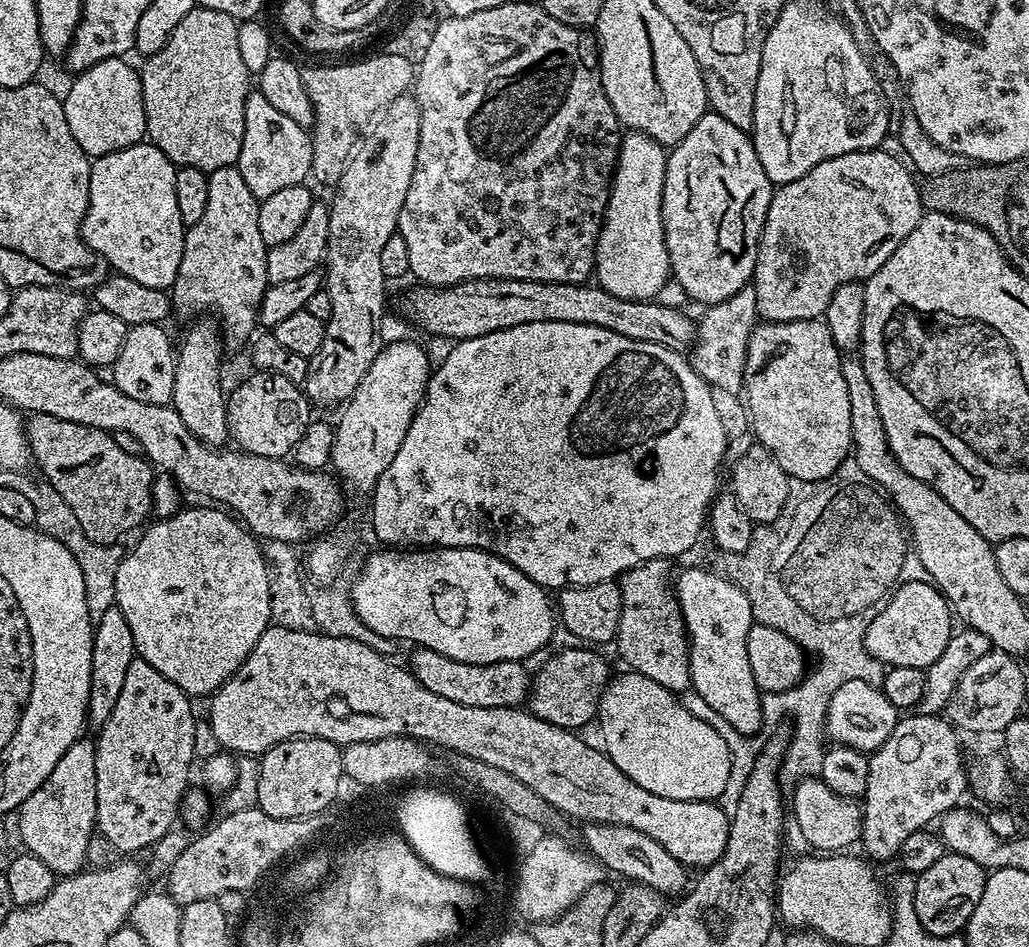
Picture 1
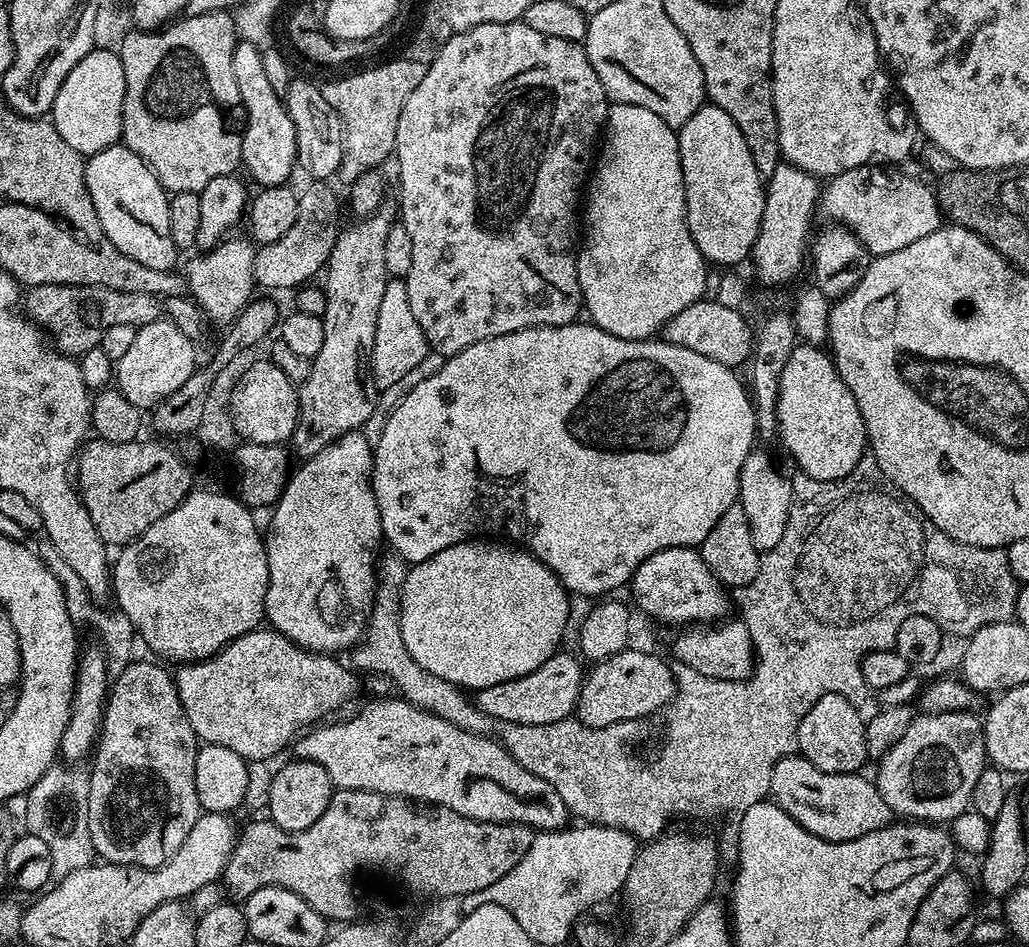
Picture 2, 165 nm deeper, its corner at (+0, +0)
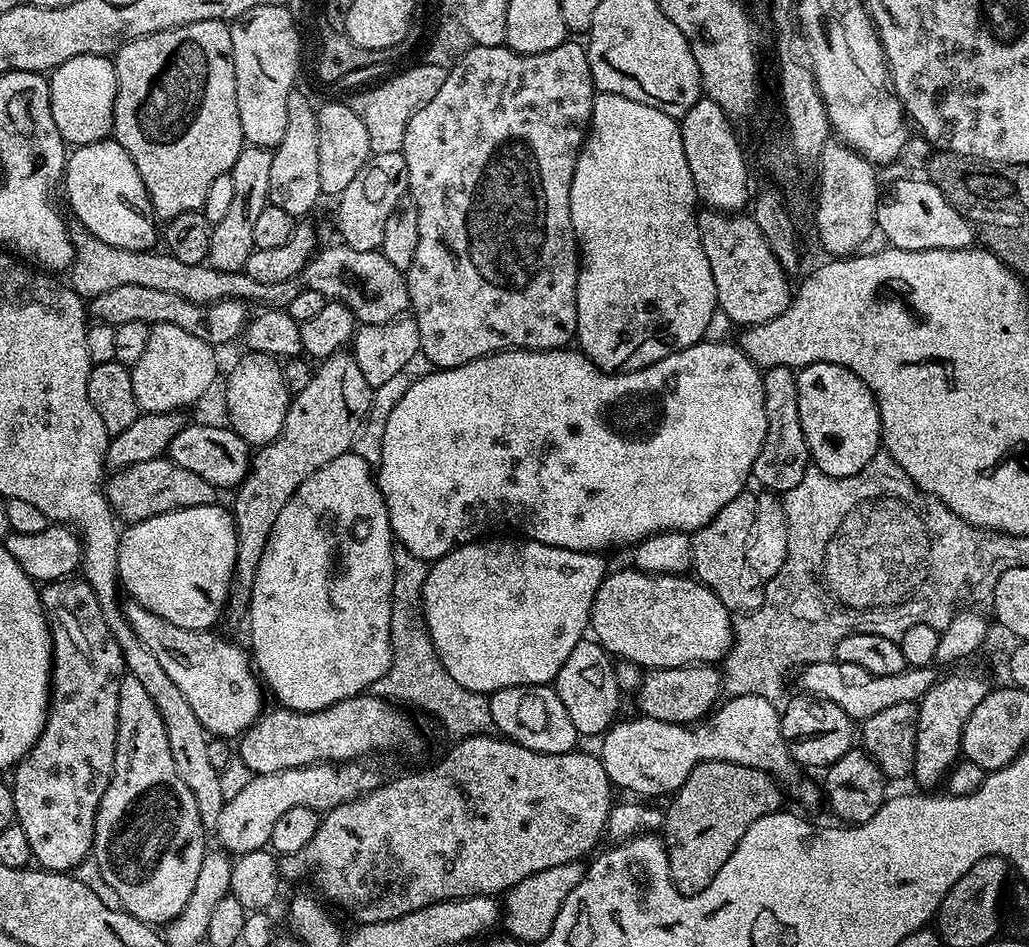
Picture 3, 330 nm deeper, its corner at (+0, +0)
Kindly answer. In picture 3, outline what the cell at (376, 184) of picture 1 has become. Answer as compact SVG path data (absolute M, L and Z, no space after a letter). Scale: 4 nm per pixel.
M341 350L333 356L319 361L314 375L310 378L310 386L306 390L295 393L288 405L286 422L282 422L282 430L278 438L263 445L260 452L251 457L248 473L244 481L235 489L236 508L236 572L232 575L232 589L228 592L226 620L236 624L245 619L252 597L254 574L258 574L258 562L262 562L262 550L266 550L266 542L270 538L270 530L274 530L274 522L278 514L282 514L282 506L290 502L290 498L326 462L334 462L341 454L351 449L352 443L360 435L368 412L372 409L374 389L367 384L359 369L353 353Z

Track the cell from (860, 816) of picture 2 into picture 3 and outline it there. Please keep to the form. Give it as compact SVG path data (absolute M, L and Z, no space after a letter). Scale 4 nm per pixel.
M746 694L728 696L695 727L662 722L643 714L637 715L637 720L621 719L603 733L598 755L613 785L617 789L637 792L640 798L674 794L701 760L725 760L757 768L785 785L788 783L793 798L800 804L816 804L819 800L821 803L822 792L817 781L815 784L812 780L800 780L801 769L784 744L781 709L776 706L766 698Z

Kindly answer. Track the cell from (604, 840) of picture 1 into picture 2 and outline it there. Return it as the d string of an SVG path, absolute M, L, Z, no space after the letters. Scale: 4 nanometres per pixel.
M395 699L372 700L362 705L360 712L345 720L324 722L307 729L294 741L295 755L301 760L318 762L322 770L330 774L337 789L349 788L377 792L383 796L399 796L413 802L449 808L471 820L491 824L525 824L540 832L556 832L569 827L570 813L566 802L558 798L558 790L554 790L550 782L538 778L538 774L530 774L530 770L518 766L518 762L499 740L488 734L467 732L446 722L446 718L438 718L414 706L408 700Z

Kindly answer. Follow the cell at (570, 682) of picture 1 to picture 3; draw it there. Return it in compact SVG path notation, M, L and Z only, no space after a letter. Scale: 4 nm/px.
M685 664L682 668L653 668L640 684L640 691L635 693L634 700L640 703L639 711L643 715L670 722L671 724L695 725L705 719L717 707L722 696L722 672L711 664Z

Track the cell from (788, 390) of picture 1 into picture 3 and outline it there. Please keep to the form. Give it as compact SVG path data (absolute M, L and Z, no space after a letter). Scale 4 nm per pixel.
M811 364L810 366L799 369L799 371L796 372L796 381L798 382L798 418L802 418L802 434L806 434L806 446L808 447L811 463L815 465L819 471L825 472L828 476L853 476L861 472L882 448L878 406L876 405L874 394L866 386L866 382L862 382L862 378L854 375L849 368L834 366L833 364Z

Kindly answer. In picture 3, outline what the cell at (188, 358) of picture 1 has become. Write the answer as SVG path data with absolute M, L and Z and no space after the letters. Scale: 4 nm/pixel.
M246 146L238 154L238 162L234 162L230 173L234 182L234 199L222 222L212 225L210 250L207 263L219 272L242 272L246 266L246 258L254 248L254 226L262 210L269 203L268 191L270 190L270 162L272 152L267 148L253 148Z

